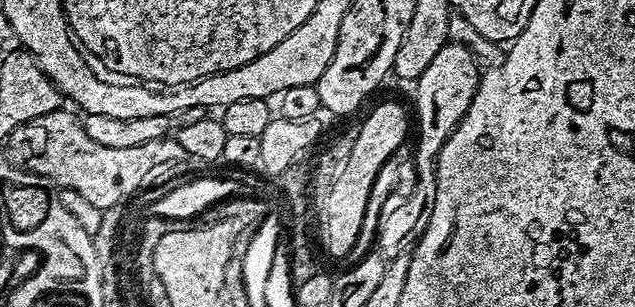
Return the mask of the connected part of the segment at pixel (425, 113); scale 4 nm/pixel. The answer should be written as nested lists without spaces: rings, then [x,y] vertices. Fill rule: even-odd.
[[[448,42],[440,50],[440,54],[436,54],[436,58],[428,62],[428,70],[424,70],[424,74],[418,76],[416,81],[418,93],[414,96],[414,108],[418,111],[418,148],[416,144],[412,152],[412,165],[414,164],[414,172],[418,175],[419,182],[426,184],[426,188],[418,184],[407,194],[403,204],[388,202],[383,206],[378,215],[382,220],[382,236],[410,236],[410,232],[414,232],[418,224],[430,221],[432,203],[426,201],[431,199],[432,192],[427,186],[433,185],[434,182],[437,154],[442,149],[446,137],[453,132],[455,126],[462,120],[463,112],[470,105],[470,98],[478,88],[479,75],[478,62],[469,50],[462,43]],[[417,200],[426,201],[419,208],[414,208]]]

